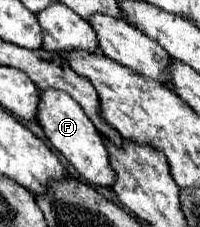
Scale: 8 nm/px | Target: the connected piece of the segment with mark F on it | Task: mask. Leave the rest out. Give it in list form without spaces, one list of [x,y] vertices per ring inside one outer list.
[[[62,90],[40,92],[36,118],[50,144],[76,168],[80,176],[84,176],[94,186],[110,186],[114,182],[114,170],[108,162],[108,152],[102,142],[102,134],[94,128],[84,110],[76,106],[74,98],[68,98],[68,94],[64,94]]]

